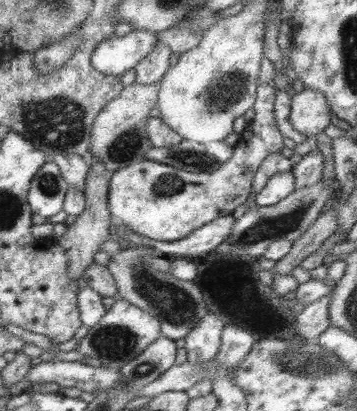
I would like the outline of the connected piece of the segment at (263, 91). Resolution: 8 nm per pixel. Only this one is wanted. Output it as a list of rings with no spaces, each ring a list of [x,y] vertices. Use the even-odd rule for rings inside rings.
[[[271,80],[258,82],[252,105],[255,116],[239,135],[233,155],[215,170],[191,173],[145,158],[115,170],[108,180],[110,215],[137,235],[172,242],[221,215],[231,214],[251,195],[252,177],[263,158],[268,153],[279,152],[283,147],[283,137],[274,119],[276,91]]]

